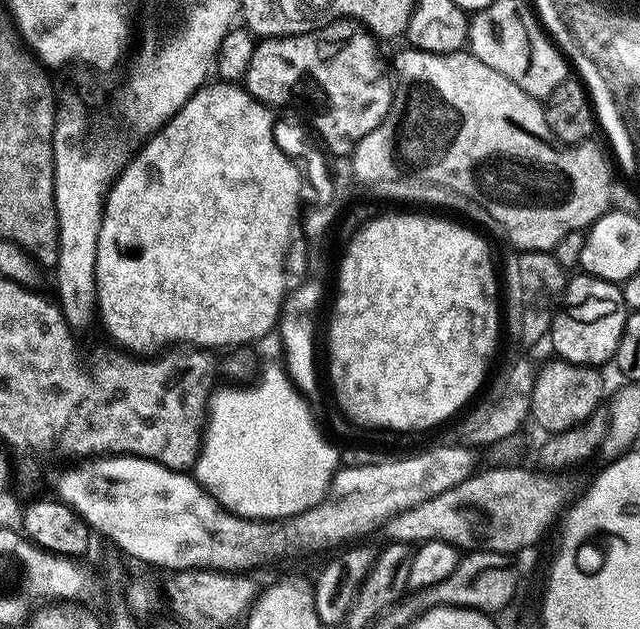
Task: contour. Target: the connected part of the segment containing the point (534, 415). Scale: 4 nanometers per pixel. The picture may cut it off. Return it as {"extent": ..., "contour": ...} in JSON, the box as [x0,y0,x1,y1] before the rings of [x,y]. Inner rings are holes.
{"extent":[529,360,603,435],"contour":[[[562,360],[547,362],[538,367],[531,383],[529,395],[529,418],[548,435],[560,434],[569,428],[579,426],[587,417],[600,409],[603,398],[603,378],[594,366],[582,366]]]}

